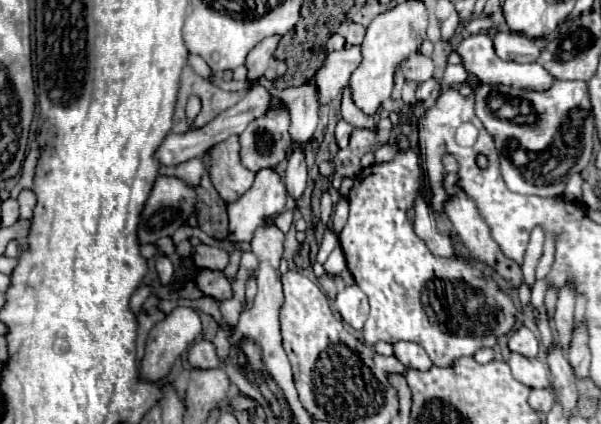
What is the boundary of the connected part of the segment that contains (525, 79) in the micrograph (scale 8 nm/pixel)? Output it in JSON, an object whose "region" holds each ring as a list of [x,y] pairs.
{"region":[[[479,33],[479,35],[471,35],[463,39],[457,47],[457,53],[463,57],[463,67],[475,73],[483,83],[489,83],[489,85],[509,85],[509,87],[525,89],[525,91],[547,91],[555,83],[555,77],[549,71],[545,71],[539,63],[521,65],[515,61],[499,59],[493,47],[493,39],[487,33]]]}

